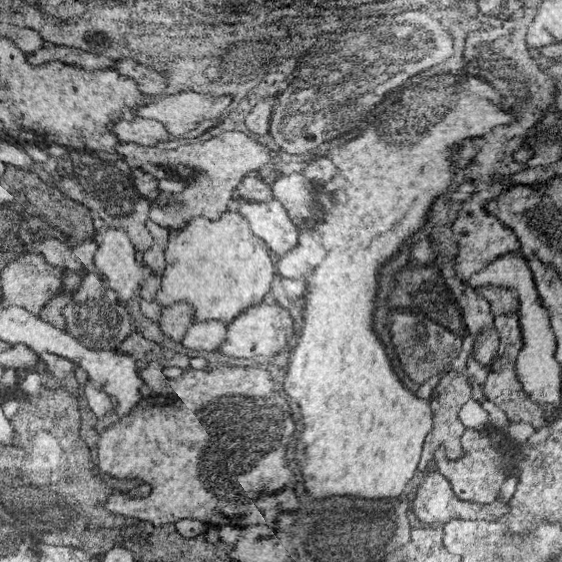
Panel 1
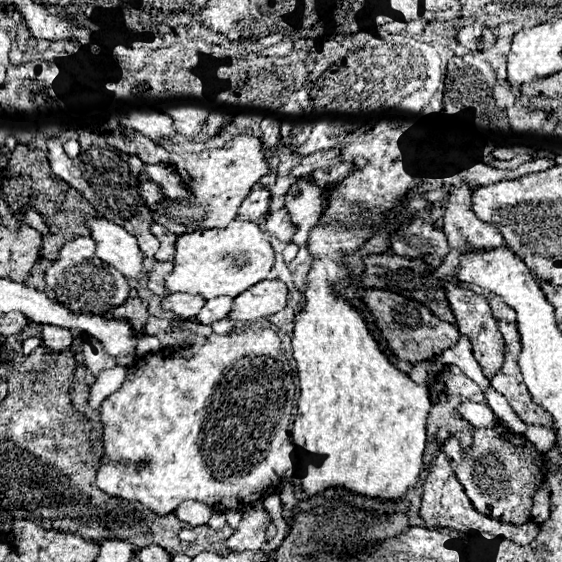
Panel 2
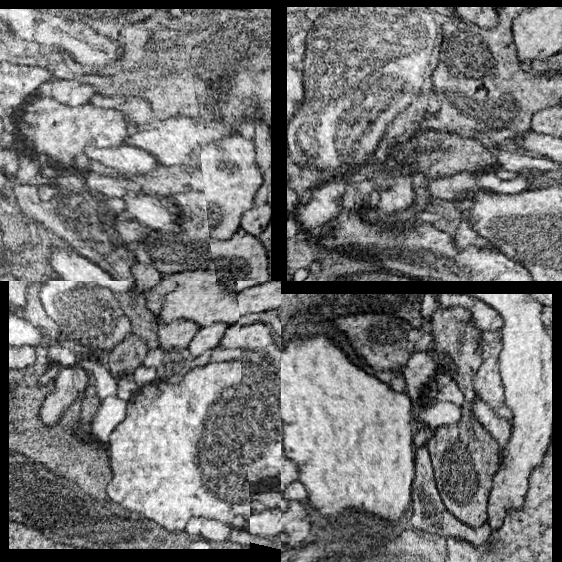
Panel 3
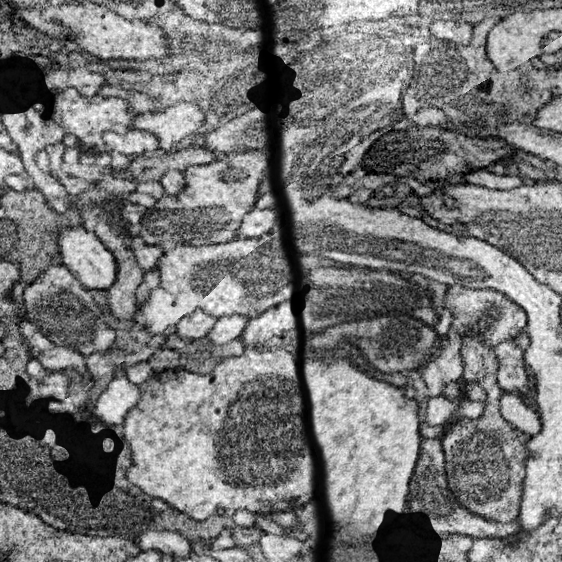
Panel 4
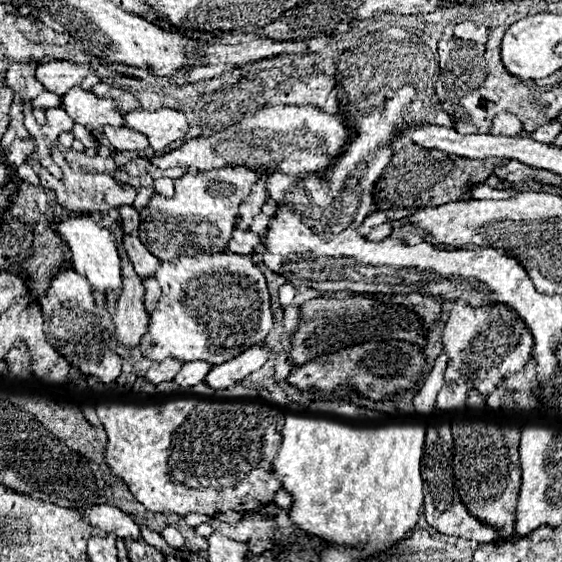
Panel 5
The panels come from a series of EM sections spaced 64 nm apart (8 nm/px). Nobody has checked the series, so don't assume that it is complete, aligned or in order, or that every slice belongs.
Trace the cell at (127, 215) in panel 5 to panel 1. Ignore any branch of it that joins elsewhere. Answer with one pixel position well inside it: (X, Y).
(147, 186)

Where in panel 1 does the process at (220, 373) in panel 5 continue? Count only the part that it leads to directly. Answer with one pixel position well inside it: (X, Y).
(266, 333)

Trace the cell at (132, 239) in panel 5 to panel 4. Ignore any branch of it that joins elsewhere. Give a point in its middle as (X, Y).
(147, 255)

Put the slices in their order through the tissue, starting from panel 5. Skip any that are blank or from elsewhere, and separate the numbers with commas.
5, 4, 3, 2, 1

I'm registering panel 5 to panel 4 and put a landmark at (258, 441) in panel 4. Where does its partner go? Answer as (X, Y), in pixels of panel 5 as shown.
(216, 444)

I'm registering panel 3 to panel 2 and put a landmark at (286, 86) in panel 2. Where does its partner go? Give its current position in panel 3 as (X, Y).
(263, 31)

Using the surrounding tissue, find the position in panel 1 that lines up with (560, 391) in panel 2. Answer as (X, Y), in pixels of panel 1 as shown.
(547, 388)

